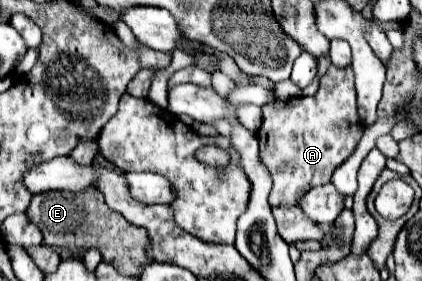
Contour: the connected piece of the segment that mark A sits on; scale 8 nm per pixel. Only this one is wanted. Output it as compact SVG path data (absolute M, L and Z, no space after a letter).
M330 66L320 78L320 88L312 98L274 98L262 106L262 112L264 120L256 138L260 142L260 162L272 176L270 206L294 206L308 188L328 184L334 168L356 150L364 128L356 108L352 68Z

